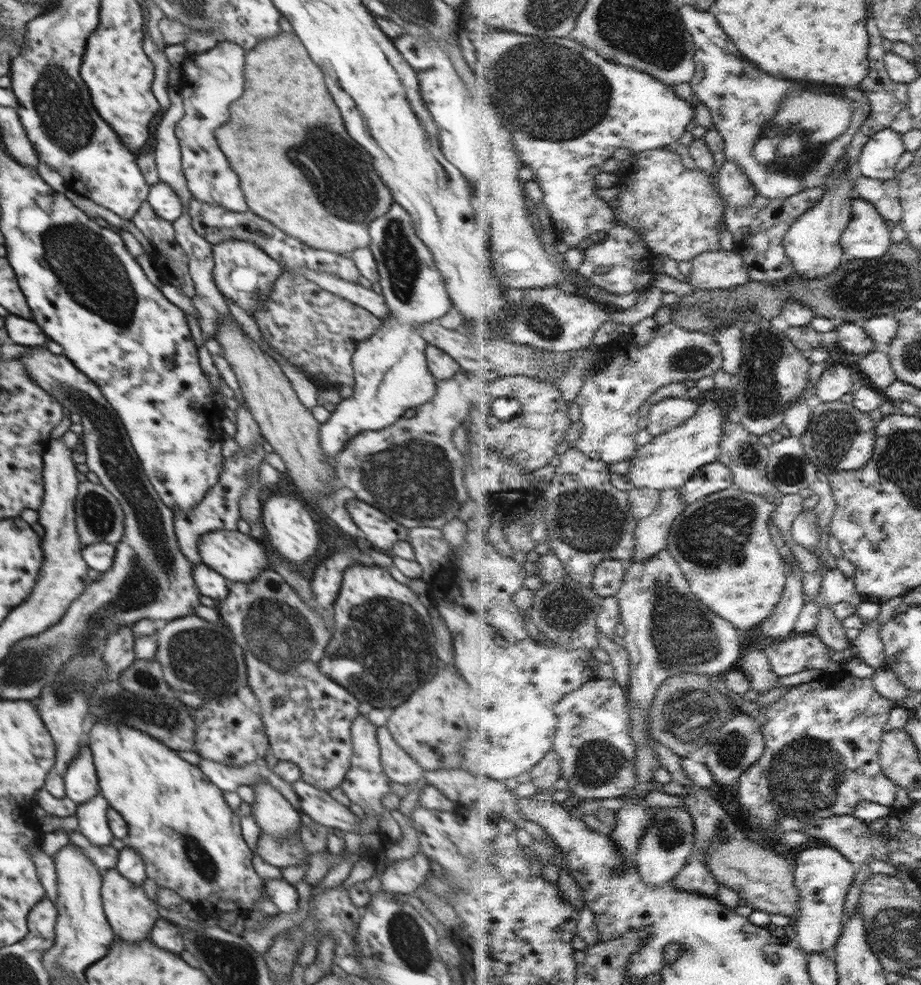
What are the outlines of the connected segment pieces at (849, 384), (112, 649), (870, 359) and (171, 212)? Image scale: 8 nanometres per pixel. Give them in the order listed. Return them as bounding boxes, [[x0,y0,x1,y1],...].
[[817,365,856,402],[101,627,135,678],[857,348,899,390],[146,181,184,223]]

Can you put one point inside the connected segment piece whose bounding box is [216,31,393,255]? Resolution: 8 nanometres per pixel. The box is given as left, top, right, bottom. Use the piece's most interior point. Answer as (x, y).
(285, 93)

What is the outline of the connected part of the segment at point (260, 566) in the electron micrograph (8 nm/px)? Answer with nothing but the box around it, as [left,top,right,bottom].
[199,530,269,583]

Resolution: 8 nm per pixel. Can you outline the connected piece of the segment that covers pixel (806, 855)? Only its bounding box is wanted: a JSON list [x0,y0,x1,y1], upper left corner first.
[795,840,858,956]

